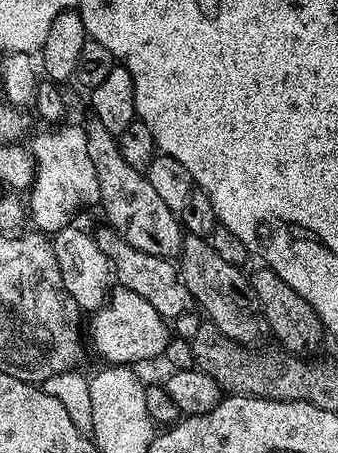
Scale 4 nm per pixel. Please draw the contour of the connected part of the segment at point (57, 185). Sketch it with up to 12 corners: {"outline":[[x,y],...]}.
{"outline":[[87,133],[29,142],[27,211],[54,235],[100,197]]}

